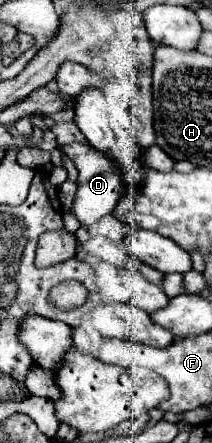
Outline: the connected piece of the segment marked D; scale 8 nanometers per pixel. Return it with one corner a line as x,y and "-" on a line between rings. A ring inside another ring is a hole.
70,142
66,146
62,146
62,150
66,152
66,156
74,162
76,170
78,170
78,192
74,196
74,204
72,204
72,212
76,214
76,218
86,224
92,226
96,224
102,216
110,214
124,190
124,180
122,180
122,172
118,172
114,160
110,160
108,156
104,156
104,152
98,152
96,148
90,148
90,144
82,144
82,142

